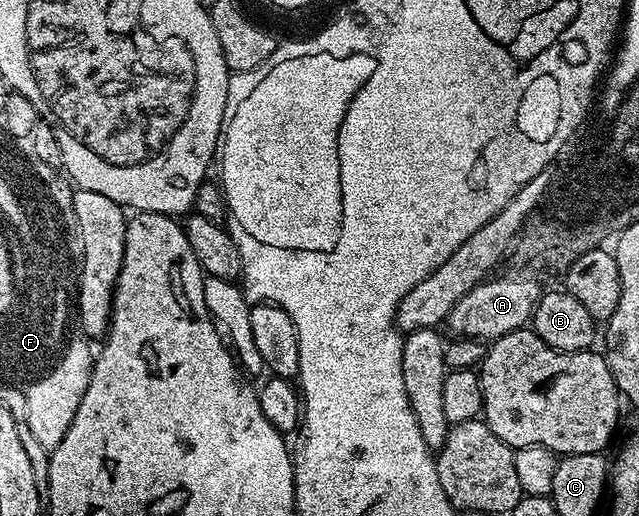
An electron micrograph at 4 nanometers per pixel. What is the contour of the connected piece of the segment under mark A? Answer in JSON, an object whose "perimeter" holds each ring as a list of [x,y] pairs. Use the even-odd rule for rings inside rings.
{"perimeter":[[[498,276],[484,279],[450,310],[445,319],[456,337],[468,337],[476,340],[494,340],[501,335],[522,329],[531,319],[527,314],[531,300],[535,296],[535,286],[523,280],[500,280]]]}

